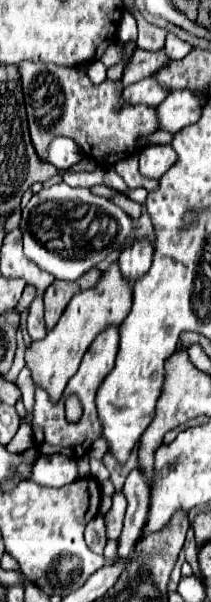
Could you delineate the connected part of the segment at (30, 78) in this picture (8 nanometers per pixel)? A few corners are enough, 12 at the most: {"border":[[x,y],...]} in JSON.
{"border":[[21,62],[41,162],[55,136],[117,164],[159,130],[121,82]]}

